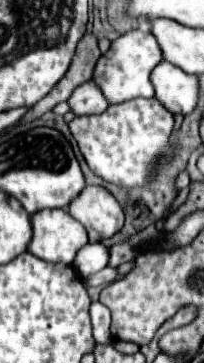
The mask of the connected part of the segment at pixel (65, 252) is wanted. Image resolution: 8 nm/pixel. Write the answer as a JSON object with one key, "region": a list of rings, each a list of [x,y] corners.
{"region":[[[44,209],[30,217],[32,239],[28,251],[44,261],[72,263],[80,247],[88,243],[86,229],[66,209]]]}

